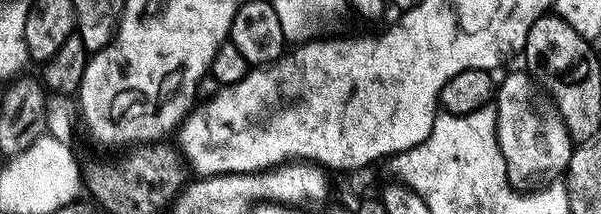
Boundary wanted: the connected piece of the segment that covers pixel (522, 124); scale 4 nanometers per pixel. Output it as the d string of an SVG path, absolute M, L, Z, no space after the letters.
M520 69L499 79L493 106L497 113L497 141L513 183L535 185L558 176L558 171L566 172L573 140L554 99L539 86L534 75Z

